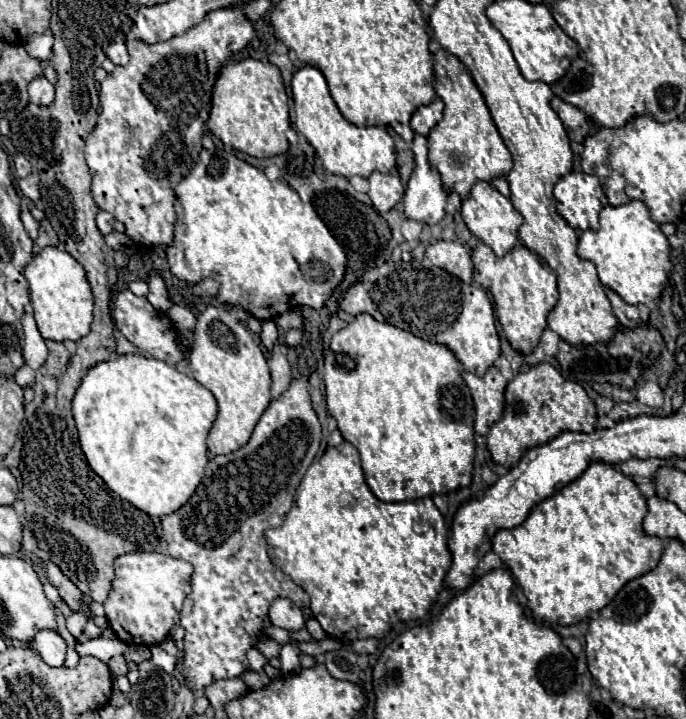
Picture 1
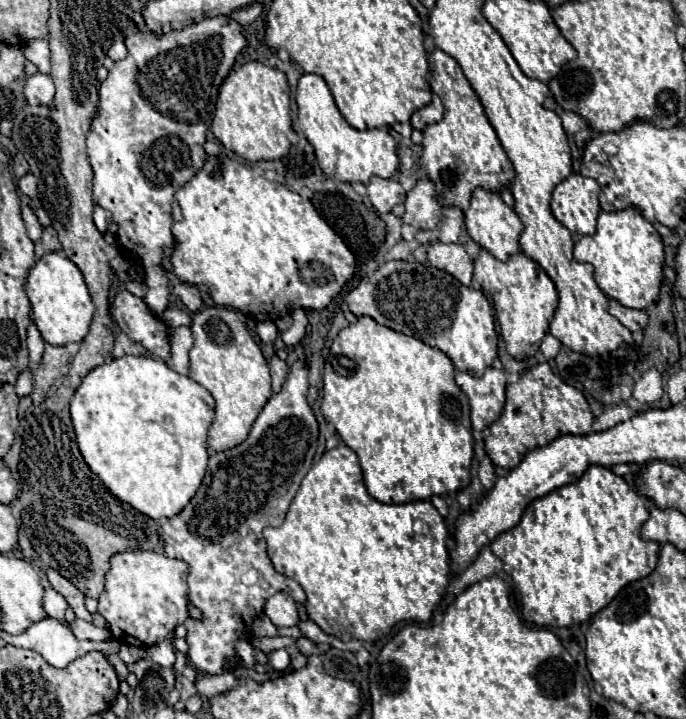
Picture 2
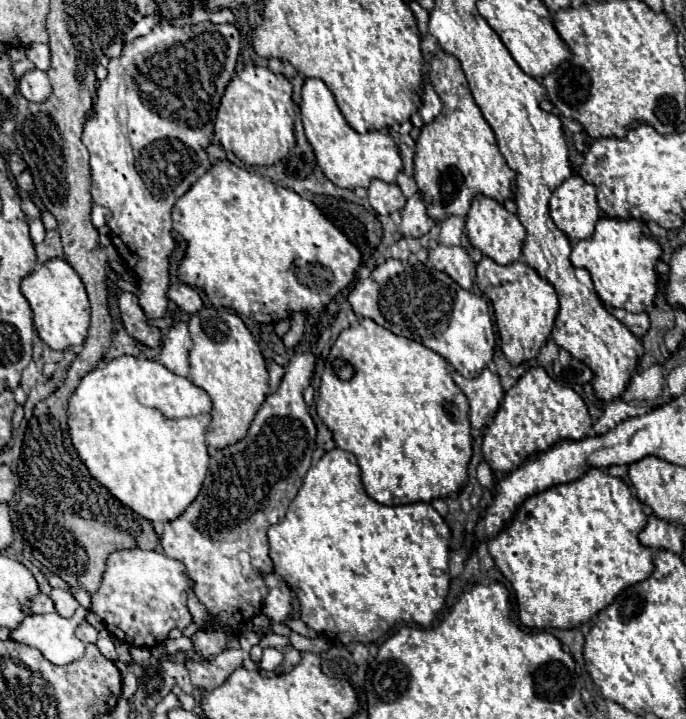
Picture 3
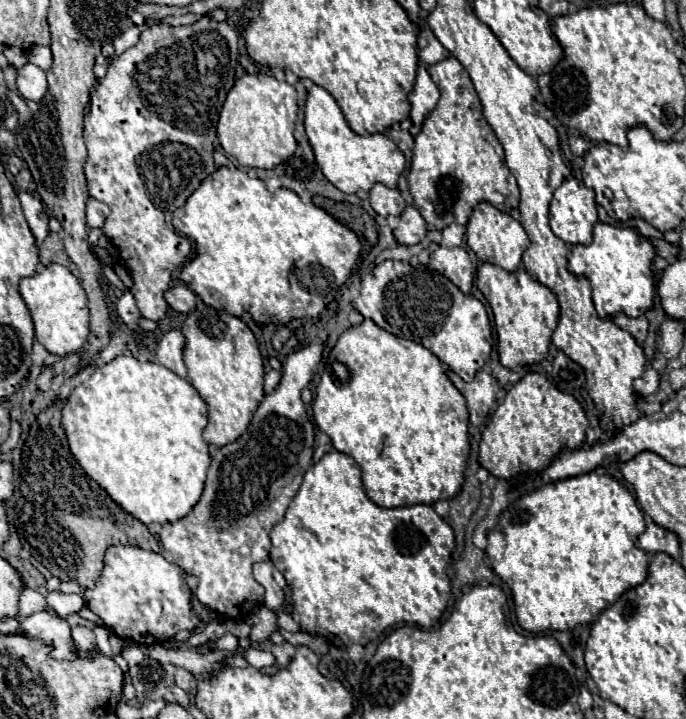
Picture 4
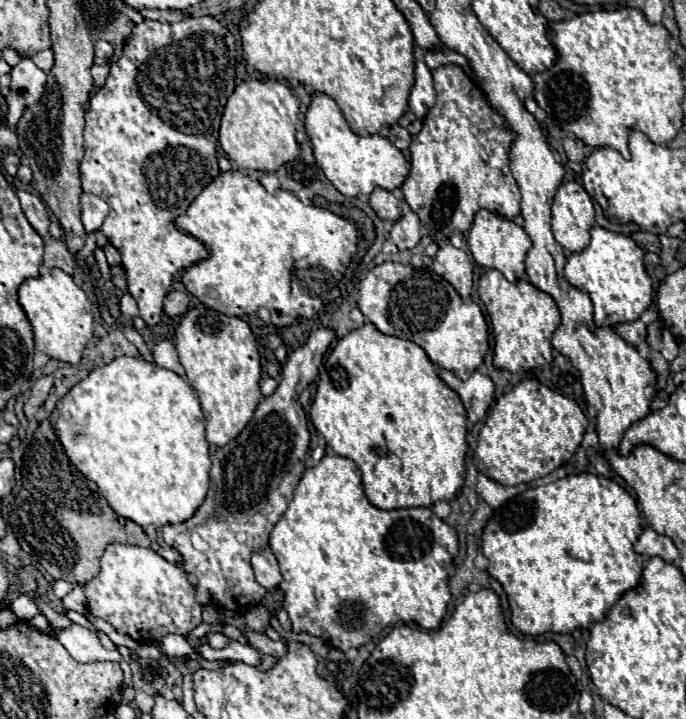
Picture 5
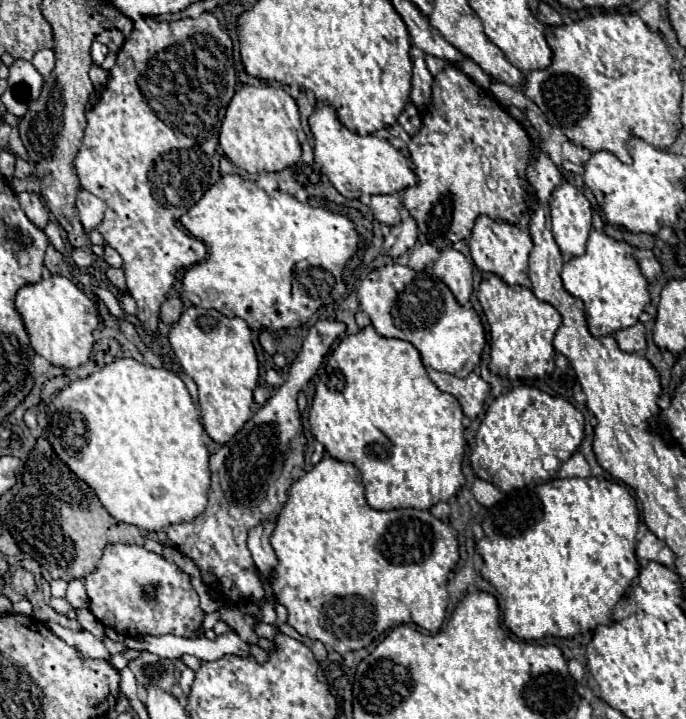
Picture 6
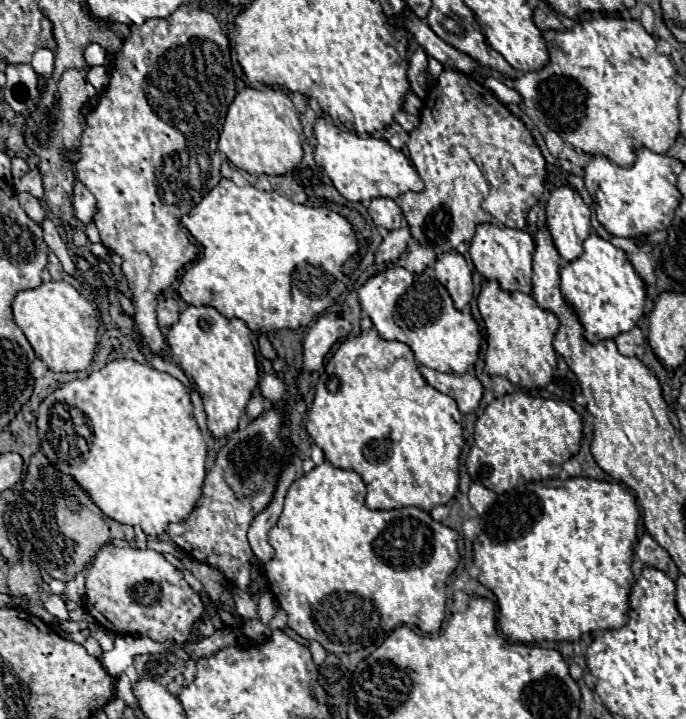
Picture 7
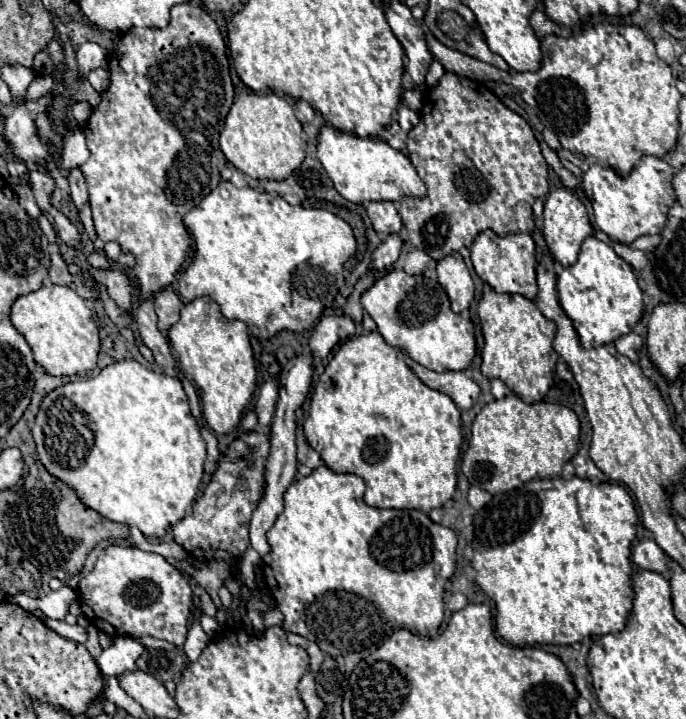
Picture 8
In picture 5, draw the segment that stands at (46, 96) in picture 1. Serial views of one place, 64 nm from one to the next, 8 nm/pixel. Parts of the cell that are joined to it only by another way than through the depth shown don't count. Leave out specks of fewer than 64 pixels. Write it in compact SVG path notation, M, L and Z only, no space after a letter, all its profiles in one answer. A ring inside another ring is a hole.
M22 58L12 68L10 76L12 76L12 84L10 84L10 94L6 96L6 104L12 98L22 98L26 102L26 108L38 102L38 98L44 92L46 74L30 58Z

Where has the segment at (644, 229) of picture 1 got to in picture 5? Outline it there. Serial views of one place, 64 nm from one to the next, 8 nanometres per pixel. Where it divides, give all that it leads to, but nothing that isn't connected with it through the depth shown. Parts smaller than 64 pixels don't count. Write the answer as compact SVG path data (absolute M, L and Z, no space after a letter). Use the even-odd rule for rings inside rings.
M594 226L592 240L584 252L570 254L564 266L564 276L570 286L588 294L594 304L594 324L598 328L612 328L624 322L636 322L640 314L652 304L652 280L644 268L644 250L628 236Z

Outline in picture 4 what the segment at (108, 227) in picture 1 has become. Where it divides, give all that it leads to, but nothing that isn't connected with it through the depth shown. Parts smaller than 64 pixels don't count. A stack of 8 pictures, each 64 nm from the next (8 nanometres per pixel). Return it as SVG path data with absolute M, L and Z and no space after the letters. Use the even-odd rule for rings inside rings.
M88 198L88 204L86 204L86 224L88 224L88 228L102 228L108 214L110 214L110 208L104 202L100 202L96 198Z

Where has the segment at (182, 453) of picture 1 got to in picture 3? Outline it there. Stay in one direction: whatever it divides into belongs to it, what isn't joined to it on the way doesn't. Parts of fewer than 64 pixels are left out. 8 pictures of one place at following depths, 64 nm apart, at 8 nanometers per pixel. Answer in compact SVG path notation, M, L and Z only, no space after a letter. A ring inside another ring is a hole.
M120 356L80 380L68 404L68 428L80 460L112 496L148 522L168 522L182 516L200 494L208 470L204 432L210 424L210 410L210 396L190 380L172 374L156 360Z

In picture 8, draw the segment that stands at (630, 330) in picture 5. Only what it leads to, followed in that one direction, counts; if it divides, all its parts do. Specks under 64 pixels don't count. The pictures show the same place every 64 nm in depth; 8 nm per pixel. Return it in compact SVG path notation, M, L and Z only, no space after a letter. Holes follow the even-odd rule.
M630 332L630 334L626 334L626 336L620 336L620 338L614 342L614 346L616 346L616 350L618 350L622 356L630 358L632 362L638 362L638 352L640 352L640 348L642 348L642 338L640 338L638 334Z

